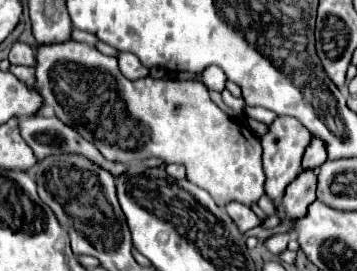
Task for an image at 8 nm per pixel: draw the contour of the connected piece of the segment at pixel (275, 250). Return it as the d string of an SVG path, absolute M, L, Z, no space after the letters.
M275 235L275 237L271 237L269 241L265 241L265 247L267 247L273 255L279 255L279 253L283 253L283 251L287 249L287 241L289 241L287 235Z

